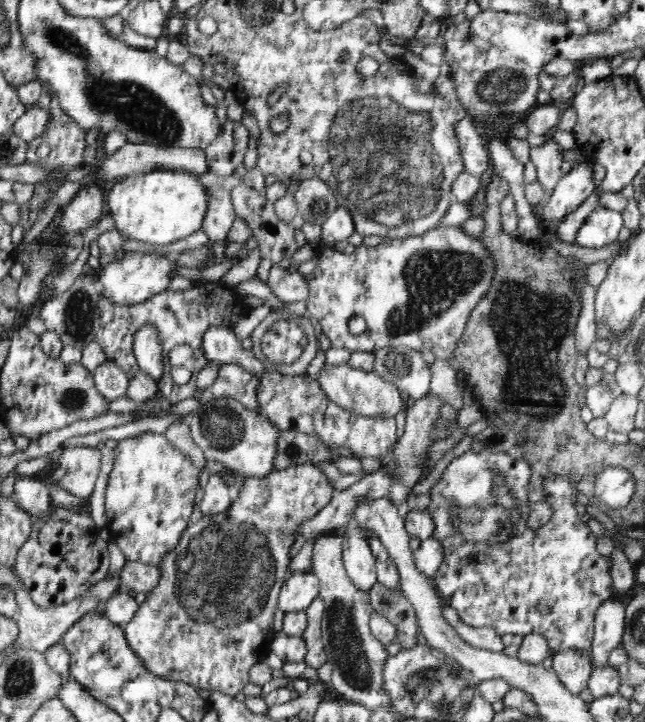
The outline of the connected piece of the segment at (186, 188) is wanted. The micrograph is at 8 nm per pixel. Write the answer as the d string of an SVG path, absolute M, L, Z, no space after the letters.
M160 170L115 181L105 194L116 230L126 238L150 244L172 244L198 232L208 208L206 187L186 171Z

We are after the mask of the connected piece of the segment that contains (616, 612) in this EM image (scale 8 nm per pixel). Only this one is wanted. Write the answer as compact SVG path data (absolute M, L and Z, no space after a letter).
M618 599L604 602L598 611L590 650L592 670L608 665L608 655L621 645L626 624L625 605Z

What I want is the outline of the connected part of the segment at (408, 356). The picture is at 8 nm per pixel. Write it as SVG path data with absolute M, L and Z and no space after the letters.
M384 346L374 352L374 371L384 380L408 392L414 400L429 394L432 373L422 353L407 347Z

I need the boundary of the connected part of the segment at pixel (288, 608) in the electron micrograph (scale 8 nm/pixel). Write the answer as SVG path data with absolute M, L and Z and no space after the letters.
M292 573L280 589L277 604L285 614L305 611L319 595L319 588L319 578L314 573Z

